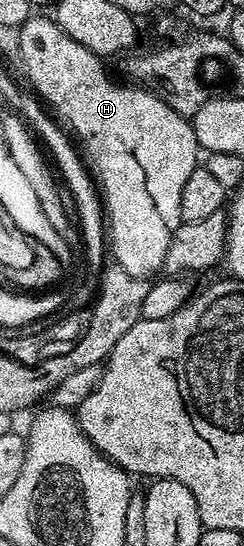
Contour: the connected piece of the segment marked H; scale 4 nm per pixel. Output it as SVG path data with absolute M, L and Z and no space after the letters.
M29 16L18 30L18 61L24 64L24 73L33 85L31 88L49 106L52 104L56 108L55 116L69 130L72 128L76 132L77 142L80 140L84 144L82 153L90 166L91 176L98 186L106 210L106 233L110 238L111 256L112 253L116 256L113 257L115 264L130 271L130 275L135 277L151 278L151 273L158 273L163 268L165 253L172 245L172 232L181 222L182 183L194 165L194 161L191 161L192 153L188 150L194 145L191 120L185 114L174 111L165 98L156 96L147 87L137 87L132 83L119 85L112 81L111 75L104 70L105 62L70 38L51 16Z

